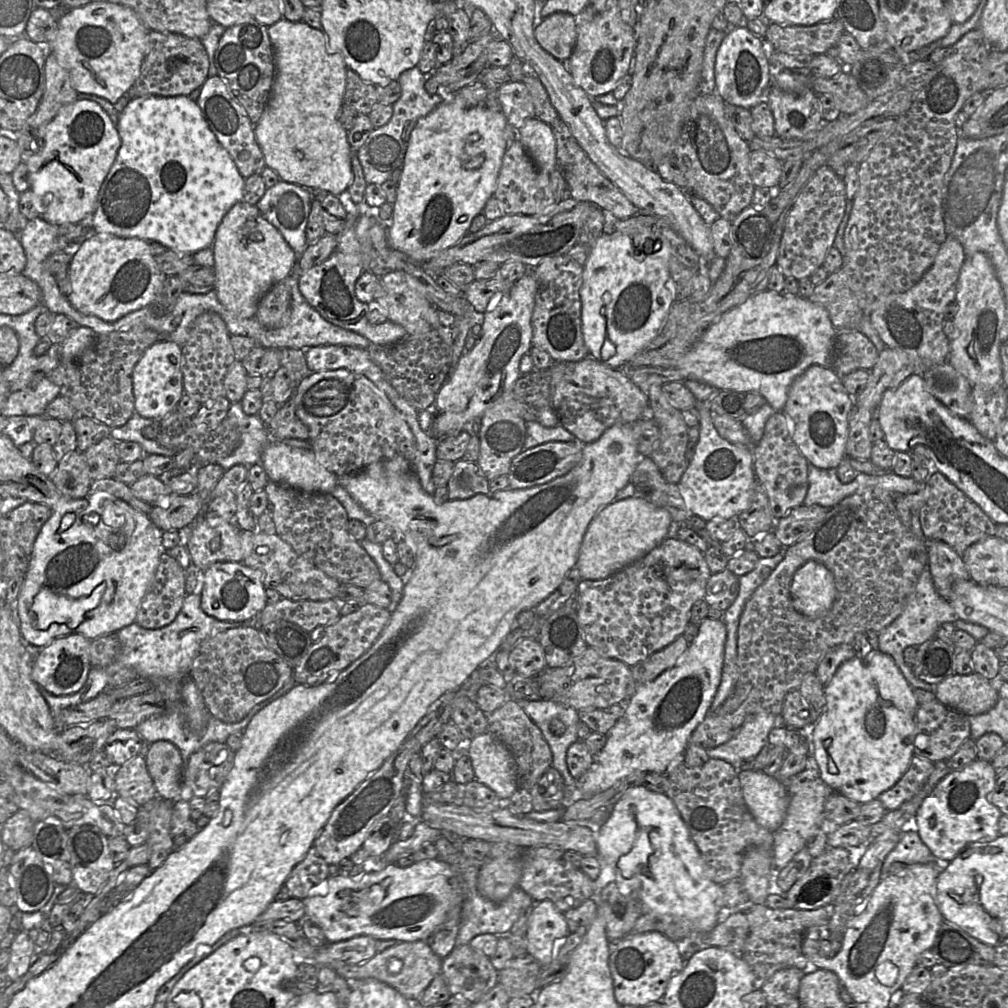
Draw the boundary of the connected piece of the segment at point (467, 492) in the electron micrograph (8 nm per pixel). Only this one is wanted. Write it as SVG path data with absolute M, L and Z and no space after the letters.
M461 459L454 464L447 489L448 500L463 500L476 494L488 494L489 481L485 478L477 463Z

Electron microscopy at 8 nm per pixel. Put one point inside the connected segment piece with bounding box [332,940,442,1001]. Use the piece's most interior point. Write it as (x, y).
(409, 967)

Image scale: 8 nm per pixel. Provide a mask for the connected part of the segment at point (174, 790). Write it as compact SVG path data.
M158 740L150 744L145 760L157 795L178 801L184 771L179 749L170 741Z

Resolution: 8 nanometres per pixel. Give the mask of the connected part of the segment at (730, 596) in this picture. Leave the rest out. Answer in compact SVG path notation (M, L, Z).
M726 568L710 576L703 599L709 607L725 611L733 604L738 592L739 577Z

